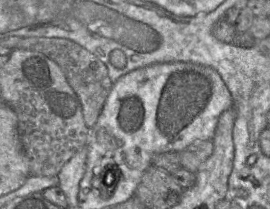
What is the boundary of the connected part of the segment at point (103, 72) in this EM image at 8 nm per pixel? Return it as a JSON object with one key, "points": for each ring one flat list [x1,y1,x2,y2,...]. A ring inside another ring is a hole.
{"points":[[22,38,16,48,40,52,60,66,69,85,77,94,81,102,86,126,89,129,93,128,101,114,107,96,113,85,105,64,76,42,64,38]]}

